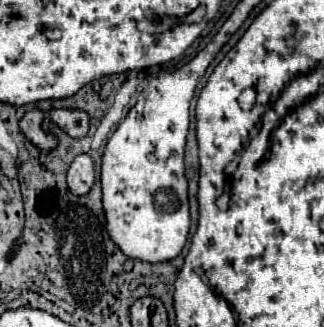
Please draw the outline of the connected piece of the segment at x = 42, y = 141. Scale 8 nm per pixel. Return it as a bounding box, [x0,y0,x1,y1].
[19,110,57,152]

